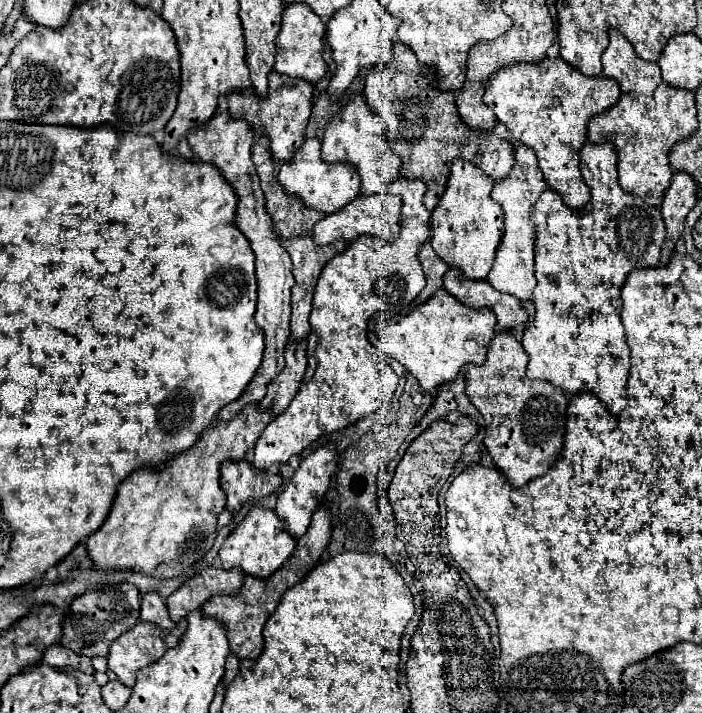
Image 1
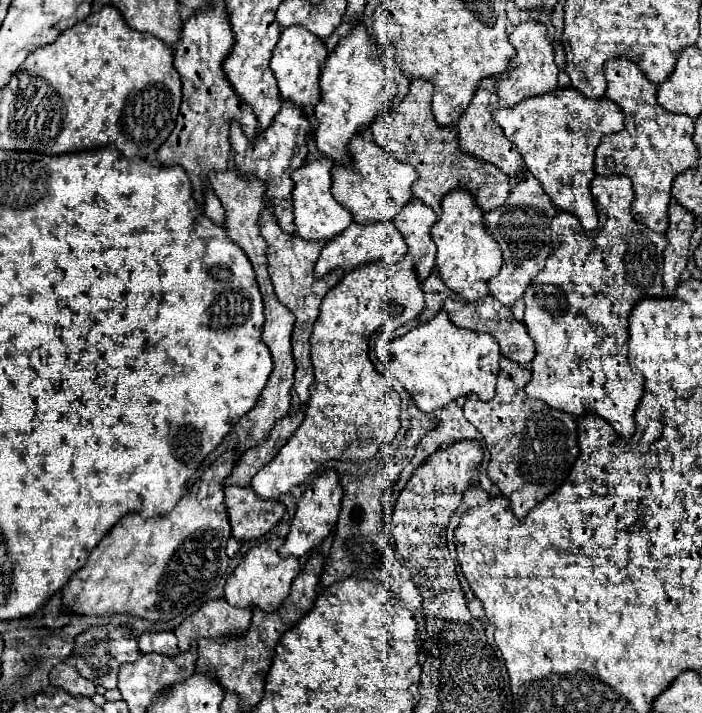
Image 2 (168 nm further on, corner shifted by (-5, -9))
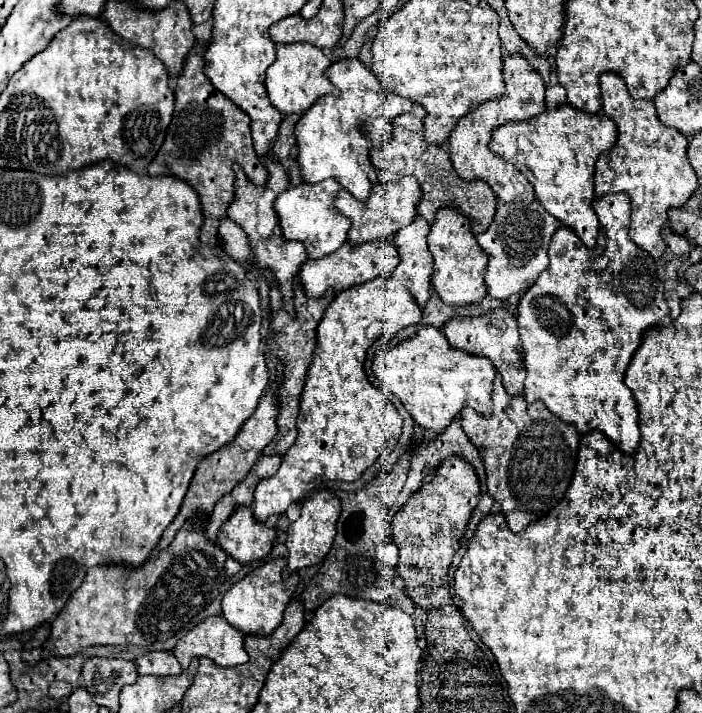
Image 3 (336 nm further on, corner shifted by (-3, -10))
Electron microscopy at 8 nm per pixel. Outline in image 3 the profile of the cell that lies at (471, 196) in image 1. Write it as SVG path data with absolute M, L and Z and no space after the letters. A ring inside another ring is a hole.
M442 206L436 212L436 220L428 234L428 248L434 256L434 272L432 272L432 286L436 294L442 298L444 304L450 306L464 306L480 302L486 296L484 276L486 276L486 254L478 246L466 216L458 210Z

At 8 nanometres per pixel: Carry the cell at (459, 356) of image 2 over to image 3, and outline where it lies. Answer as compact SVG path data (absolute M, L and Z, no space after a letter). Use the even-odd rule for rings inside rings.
M420 326L412 338L380 352L372 370L376 378L404 404L416 424L436 434L444 432L464 406L470 406L480 414L490 414L492 410L490 394L496 374L494 364L488 358L450 348L446 336L440 330L434 330L434 326Z

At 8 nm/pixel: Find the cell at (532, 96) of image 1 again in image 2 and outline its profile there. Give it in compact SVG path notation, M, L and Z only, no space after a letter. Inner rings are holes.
M566 87L546 93L544 97L532 97L528 101L522 101L512 109L496 111L494 121L502 127L504 135L520 149L528 171L540 181L552 203L560 211L576 215L586 231L594 231L598 227L598 213L590 193L590 181L594 179L594 151L600 143L600 137L620 133L624 129L622 109L616 107L616 103L608 103L604 99L586 99L582 93L576 93L576 89Z

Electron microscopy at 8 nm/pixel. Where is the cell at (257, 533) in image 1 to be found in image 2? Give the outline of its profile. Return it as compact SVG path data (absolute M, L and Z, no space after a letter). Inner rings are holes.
M280 537L268 539L244 555L242 563L234 571L232 579L228 579L226 589L224 589L226 601L230 605L242 607L242 609L258 607L266 613L274 613L276 609L280 609L282 601L290 595L290 585L292 585L294 577L300 573L300 563L296 557L280 557L280 553L278 553L280 545L282 545Z

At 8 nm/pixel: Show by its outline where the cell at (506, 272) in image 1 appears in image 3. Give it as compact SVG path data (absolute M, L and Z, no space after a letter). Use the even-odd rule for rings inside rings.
M500 202L494 214L494 220L488 230L476 236L480 248L488 254L488 272L486 272L486 290L496 300L506 300L512 294L522 294L528 290L538 274L550 266L548 246L552 234L562 226L554 220L552 214L546 214L544 206L534 202Z

